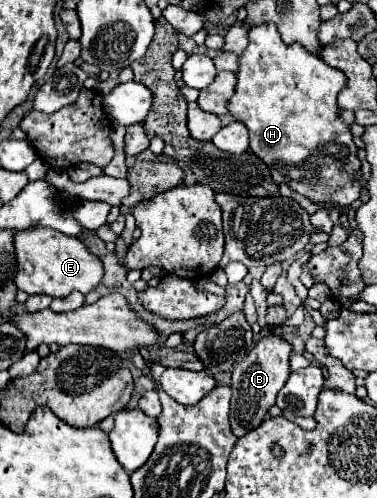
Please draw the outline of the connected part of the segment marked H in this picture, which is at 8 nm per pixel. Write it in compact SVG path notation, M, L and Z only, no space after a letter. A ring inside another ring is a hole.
M274 22L258 24L248 30L248 46L238 58L236 76L238 82L234 96L228 100L228 110L234 120L242 122L248 128L250 150L270 168L272 180L276 184L288 184L294 192L313 202L330 200L345 207L358 200L360 162L356 158L356 144L352 142L350 134L350 124L354 122L354 116L350 110L342 110L336 104L338 90L342 90L342 86L346 84L346 76L340 70L326 66L318 56L310 54L300 44L284 44ZM338 154L346 154L346 158L338 160ZM288 176L294 176L294 180L288 180Z

